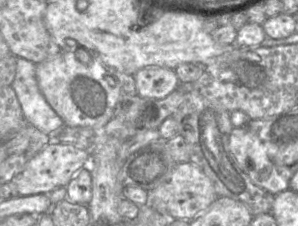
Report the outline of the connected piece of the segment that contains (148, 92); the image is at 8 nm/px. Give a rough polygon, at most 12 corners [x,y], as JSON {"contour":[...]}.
{"contour":[[146,67],[137,94],[163,99],[180,87],[174,69]]}

